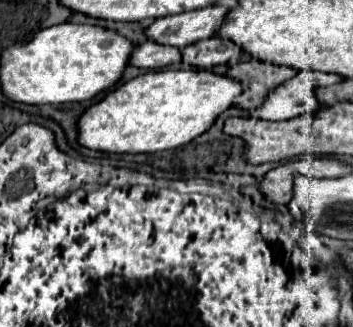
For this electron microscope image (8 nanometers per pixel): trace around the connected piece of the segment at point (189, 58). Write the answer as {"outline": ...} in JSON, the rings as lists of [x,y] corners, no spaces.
{"outline":[[[215,35],[211,39],[203,39],[193,45],[187,45],[183,49],[183,59],[189,65],[209,69],[213,65],[229,63],[229,59],[237,57],[239,53],[241,53],[241,49],[237,47],[237,43],[231,43],[231,39],[223,39],[223,37]]]}

